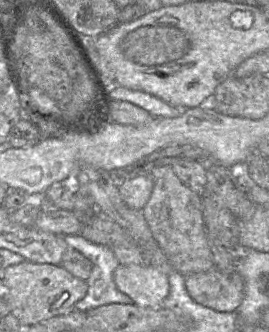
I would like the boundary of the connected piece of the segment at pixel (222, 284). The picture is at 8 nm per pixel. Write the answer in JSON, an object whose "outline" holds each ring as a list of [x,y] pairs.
{"outline":[[[215,267],[205,272],[185,276],[185,286],[196,303],[218,312],[236,312],[244,297],[243,278],[237,272],[226,274]]]}

